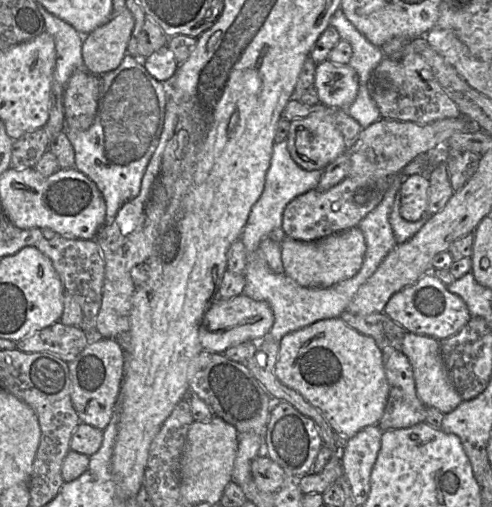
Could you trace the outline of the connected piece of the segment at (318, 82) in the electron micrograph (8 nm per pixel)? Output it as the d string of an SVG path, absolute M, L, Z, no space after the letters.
M326 60L316 66L314 87L320 104L346 109L357 97L359 79L349 64L337 65Z

